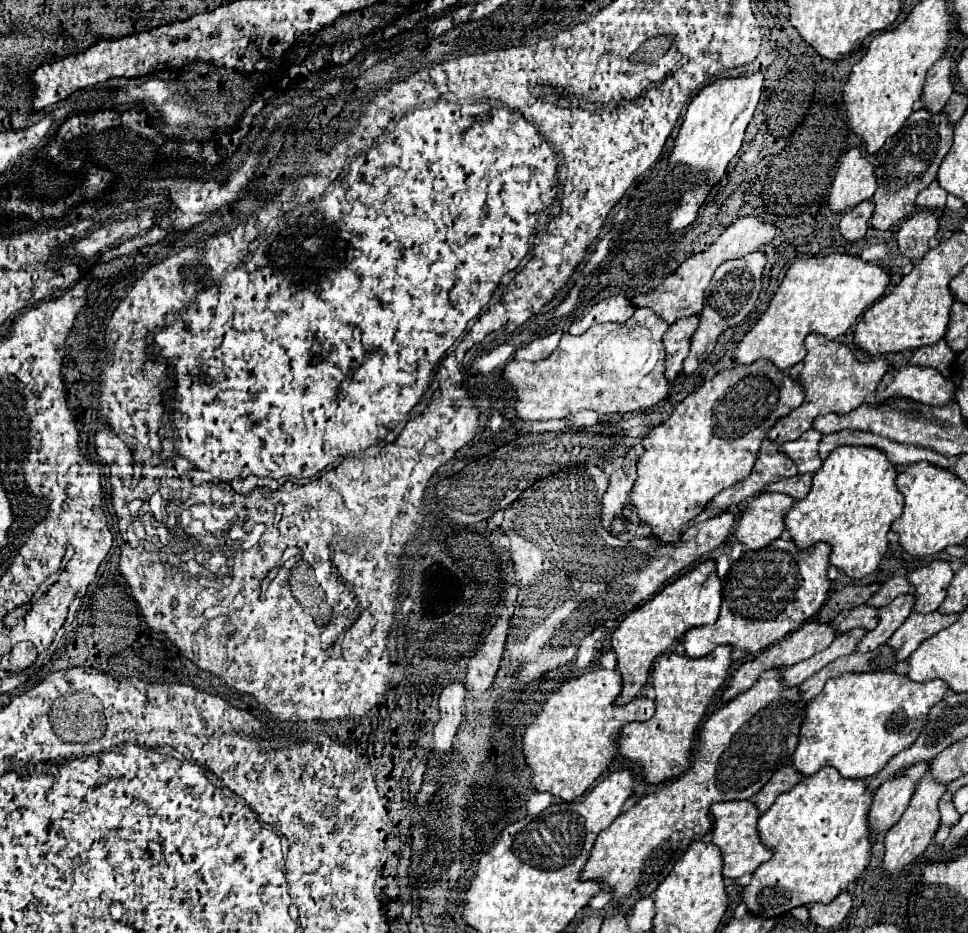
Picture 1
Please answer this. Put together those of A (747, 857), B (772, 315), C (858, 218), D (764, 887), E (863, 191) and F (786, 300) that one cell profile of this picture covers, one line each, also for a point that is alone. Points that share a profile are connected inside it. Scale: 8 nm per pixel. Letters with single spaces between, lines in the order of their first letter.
A
B F
C
D
E

